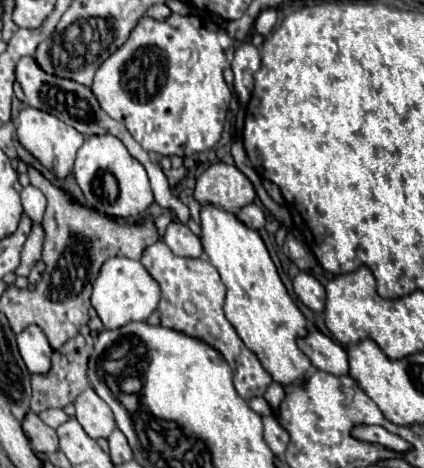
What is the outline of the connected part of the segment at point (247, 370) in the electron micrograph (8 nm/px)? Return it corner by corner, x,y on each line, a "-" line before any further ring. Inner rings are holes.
158,241
144,251
140,263
148,269
148,273
158,281
158,285
162,289
162,299
158,305
160,325
180,331
188,337
194,337
194,339
214,347
216,351
220,351
234,371
234,387
240,393
240,397
250,401
252,397
264,395
264,391
272,383
272,377
264,371
264,367
260,365
256,355
242,343
242,339
238,337
232,323
224,317
222,307
224,307
226,289
224,289
224,283
220,281
220,275
216,273
216,269
212,269
210,261
206,261
202,257
200,259
176,257
164,241
-
186,303
190,303
194,309
186,309

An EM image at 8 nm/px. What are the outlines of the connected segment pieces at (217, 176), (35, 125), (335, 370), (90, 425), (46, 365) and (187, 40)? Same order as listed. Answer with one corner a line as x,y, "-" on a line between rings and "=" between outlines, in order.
214,163
198,179
194,187
194,199
206,207
214,205
228,213
238,213
244,205
256,197
252,183
234,165
=
24,107
20,111
16,123
18,123
16,125
16,135
18,135
18,141
22,143
22,147
28,153
32,153
54,177
66,179
72,171
76,151
82,147
84,137
76,129
72,129
70,125
64,125
60,119
52,117
50,113
44,113
44,111
34,109
34,107
=
310,331
308,337
300,339
300,349
310,357
312,365
318,367
320,371
332,373
336,377
348,375
350,367
348,367
348,355
344,351
342,345
334,343
330,337
322,335
320,331
=
88,387
78,395
78,399
74,401
74,407
76,407
76,419
88,437
92,439
110,437
110,433
116,427
112,409
106,405
104,399
96,395
92,387
=
36,325
26,327
16,337
16,341
18,341
20,355
22,355
30,373
46,373
50,369
52,347
40,327
36,327
=
172,15
166,21
156,21
152,17
142,17
130,39
112,53
96,71
92,91
100,101
100,107
116,121
122,121
130,135
150,153
188,157
212,149
224,127
226,111
232,93
222,77
222,71
230,67
234,55
234,41
226,35
222,27
212,21
204,21
196,15
182,17

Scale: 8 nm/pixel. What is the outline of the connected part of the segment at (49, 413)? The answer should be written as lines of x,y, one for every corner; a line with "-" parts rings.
46,409
44,413
40,413
40,419
46,423
46,425
50,425
50,427
58,427
58,425
62,425
66,419
68,419
68,415
62,411
62,409

